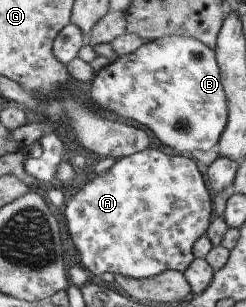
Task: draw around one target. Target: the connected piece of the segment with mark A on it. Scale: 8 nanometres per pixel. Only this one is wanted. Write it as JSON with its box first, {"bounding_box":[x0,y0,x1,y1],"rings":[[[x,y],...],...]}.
{"bounding_box":[62,147,214,279],"rings":[[[146,147],[144,150],[126,156],[126,158],[120,158],[120,160],[114,161],[109,169],[105,170],[104,173],[96,175],[95,180],[87,181],[85,185],[82,186],[82,189],[78,190],[77,193],[70,198],[68,207],[62,214],[62,218],[68,218],[67,228],[70,238],[74,248],[79,252],[78,260],[80,260],[80,266],[86,270],[88,277],[98,277],[104,274],[104,272],[110,272],[110,274],[122,275],[131,279],[143,279],[153,277],[162,271],[170,269],[180,271],[181,273],[183,272],[194,257],[191,251],[192,245],[200,236],[205,234],[214,212],[212,208],[213,196],[204,185],[204,181],[202,181],[202,176],[200,175],[200,168],[196,167],[194,161],[190,156],[180,154],[168,156],[168,154],[164,154],[164,152],[160,152],[160,150],[156,148]]]}

